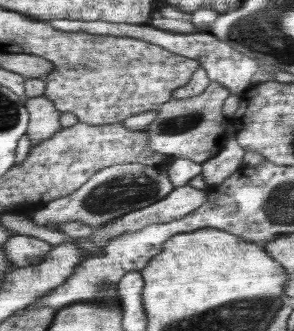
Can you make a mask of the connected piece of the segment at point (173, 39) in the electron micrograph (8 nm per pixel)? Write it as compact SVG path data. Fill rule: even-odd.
M49 19L43 20L43 23L59 29L59 31L71 31L71 33L91 33L91 35L115 35L115 37L133 37L133 39L141 39L147 43L153 43L163 49L167 49L182 55L189 59L195 59L200 63L200 66L205 68L207 77L210 81L217 81L219 85L223 85L230 92L230 94L239 96L245 93L250 87L253 86L252 79L259 70L259 63L257 60L251 59L243 53L233 49L228 43L221 41L215 35L206 32L191 33L191 34L178 34L168 31L157 29L147 24L128 24L128 23L111 23L107 20L78 20L78 19Z

